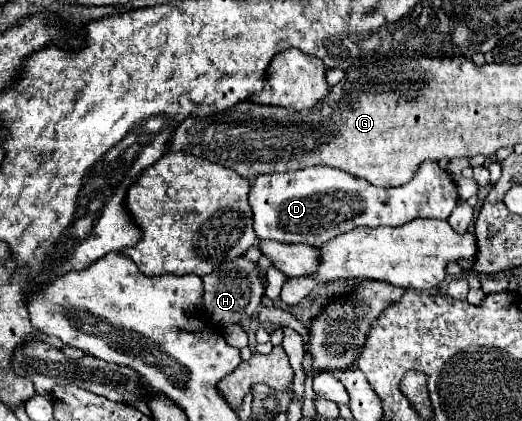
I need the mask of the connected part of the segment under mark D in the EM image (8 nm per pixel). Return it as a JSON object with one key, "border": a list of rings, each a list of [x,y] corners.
{"border":[[[422,163],[414,179],[400,187],[374,187],[364,179],[332,167],[306,167],[292,173],[260,175],[248,195],[252,225],[258,239],[306,243],[320,247],[332,237],[356,227],[400,227],[412,219],[448,219],[458,203],[452,177],[438,163]]]}

